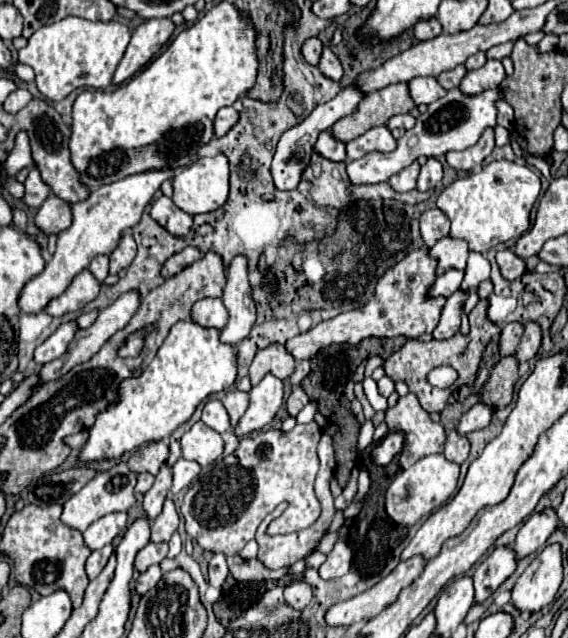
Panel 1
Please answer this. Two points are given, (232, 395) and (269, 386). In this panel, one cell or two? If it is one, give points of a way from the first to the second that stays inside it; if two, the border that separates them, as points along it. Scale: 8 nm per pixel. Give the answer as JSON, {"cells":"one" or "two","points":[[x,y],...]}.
{"cells":"two","points":[[233,428],[235,427],[235,424],[238,424],[239,418],[243,416],[245,410],[247,410],[247,408],[249,407],[249,393]]}

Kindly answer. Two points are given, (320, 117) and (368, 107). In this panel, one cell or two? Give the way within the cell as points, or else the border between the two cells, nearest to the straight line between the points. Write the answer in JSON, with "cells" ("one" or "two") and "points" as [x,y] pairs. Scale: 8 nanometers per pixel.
{"cells":"two","points":[[332,129],[333,124],[350,116],[357,109],[364,95]]}

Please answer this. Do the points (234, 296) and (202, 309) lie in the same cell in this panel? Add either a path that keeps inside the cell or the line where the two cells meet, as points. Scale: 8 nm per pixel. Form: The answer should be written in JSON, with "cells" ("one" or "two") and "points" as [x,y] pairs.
{"cells":"two","points":[[220,331],[227,325],[229,319],[227,309],[225,308],[222,299]]}

